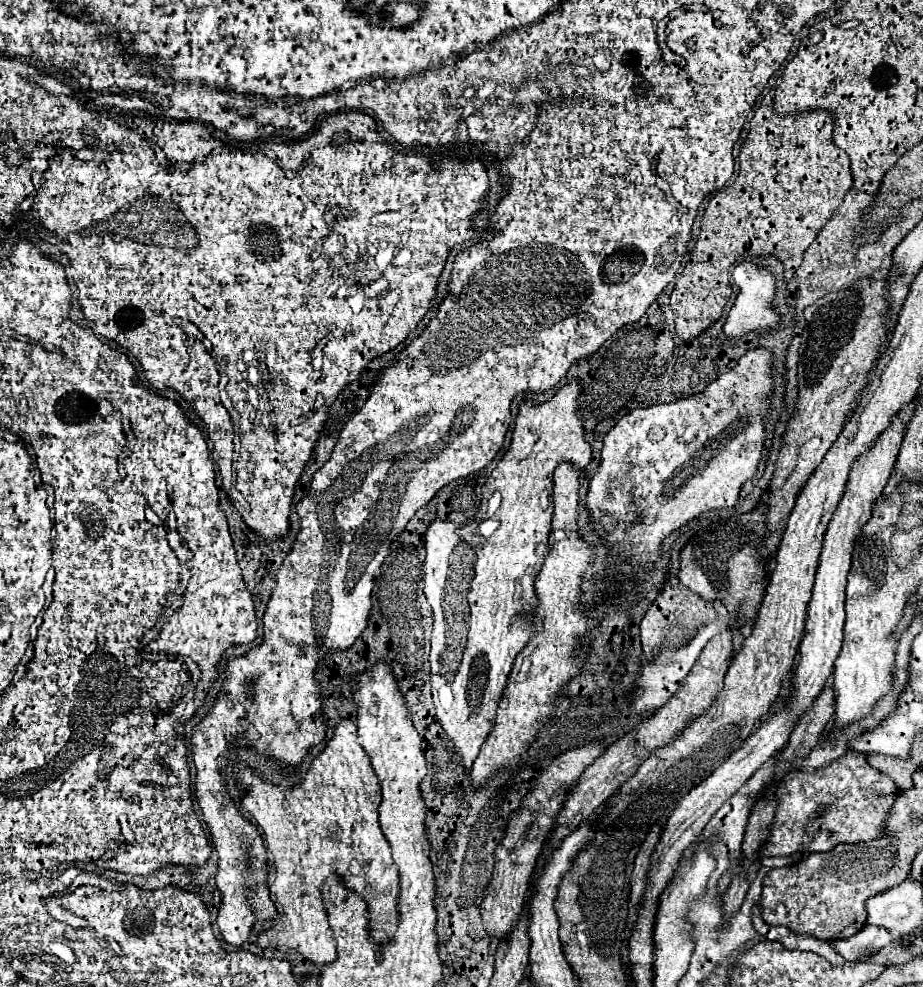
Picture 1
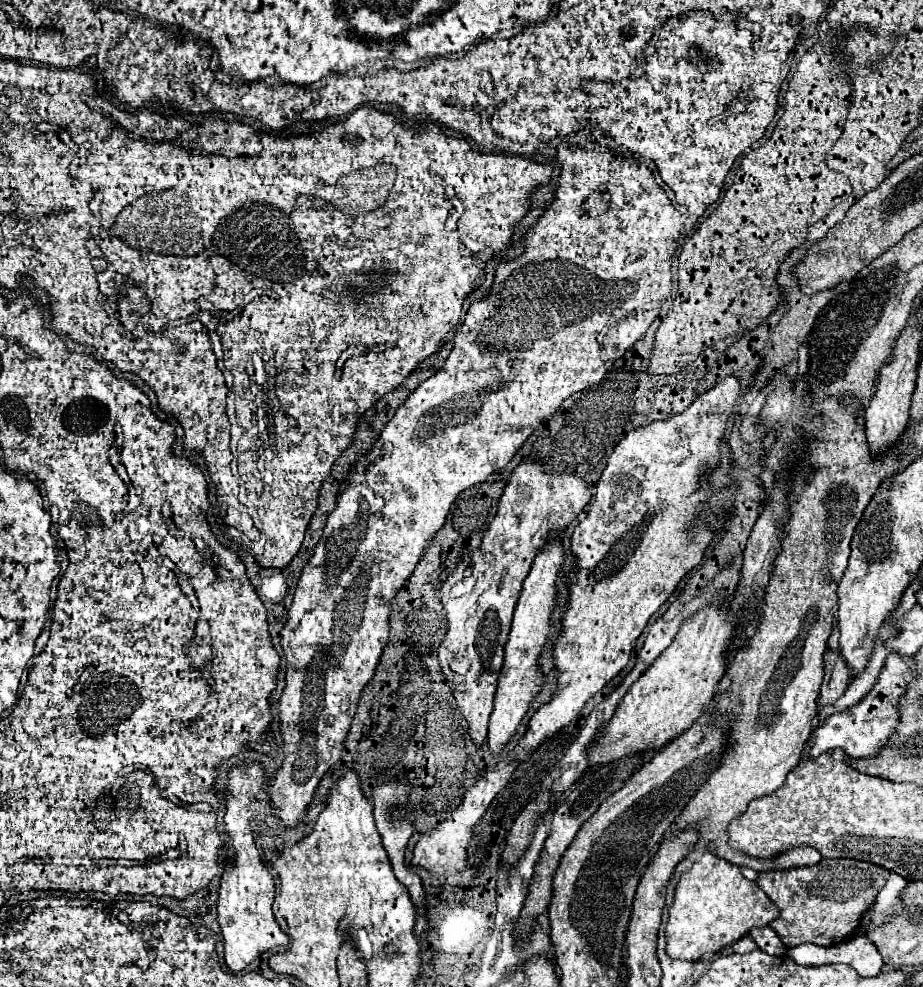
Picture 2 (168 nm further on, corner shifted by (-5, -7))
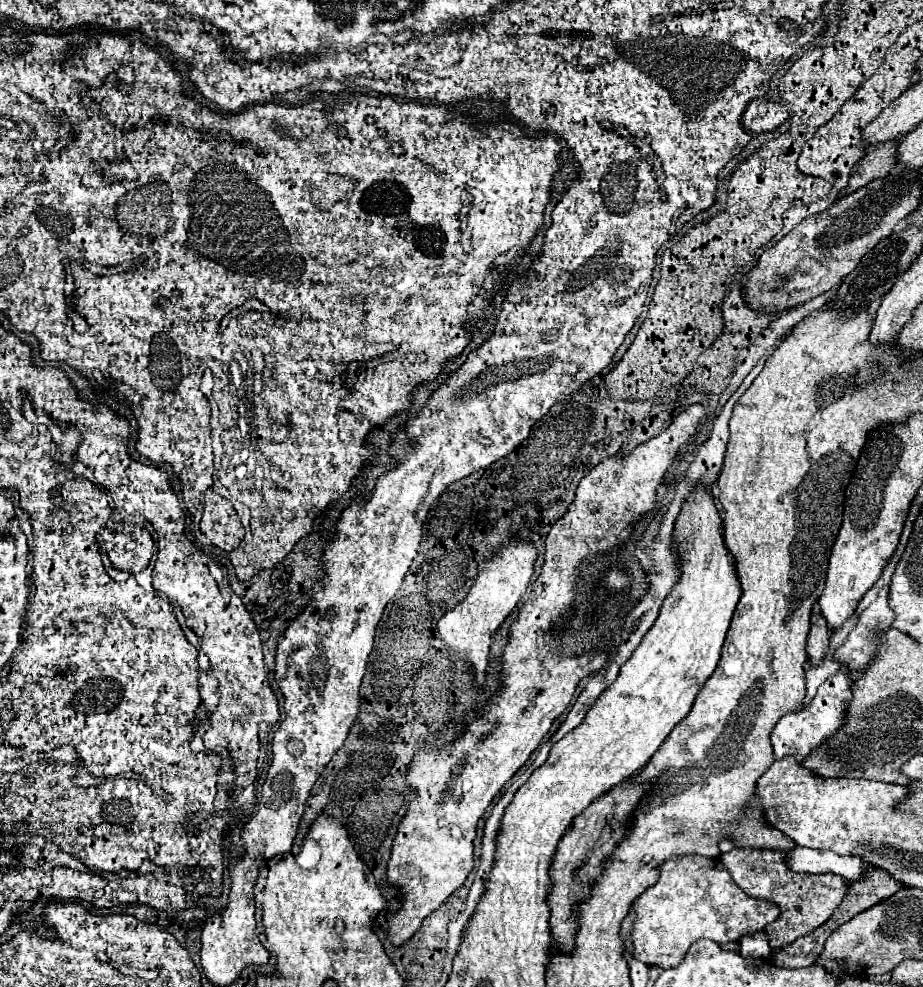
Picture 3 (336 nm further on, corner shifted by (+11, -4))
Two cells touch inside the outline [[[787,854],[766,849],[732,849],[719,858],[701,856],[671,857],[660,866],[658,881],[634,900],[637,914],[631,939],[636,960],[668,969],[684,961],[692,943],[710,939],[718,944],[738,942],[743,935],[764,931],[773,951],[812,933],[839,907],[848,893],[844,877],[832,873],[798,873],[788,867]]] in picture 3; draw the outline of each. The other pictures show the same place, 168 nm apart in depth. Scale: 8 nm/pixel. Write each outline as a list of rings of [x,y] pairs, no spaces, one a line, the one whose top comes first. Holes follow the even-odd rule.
[[[732,849],[720,855],[732,880],[746,895],[769,901],[780,909],[778,918],[764,927],[773,951],[783,949],[796,939],[812,933],[839,907],[848,893],[844,877],[832,873],[798,873],[788,867],[787,854],[766,849]]]
[[[677,856],[664,862],[660,866],[658,881],[634,900],[632,909],[637,914],[631,930],[635,959],[663,969],[680,965],[692,943],[700,939],[710,939],[718,944],[738,942],[743,935],[763,931],[764,927],[776,920],[780,914],[780,909],[769,901],[746,895],[734,883],[721,859],[701,856]]]

